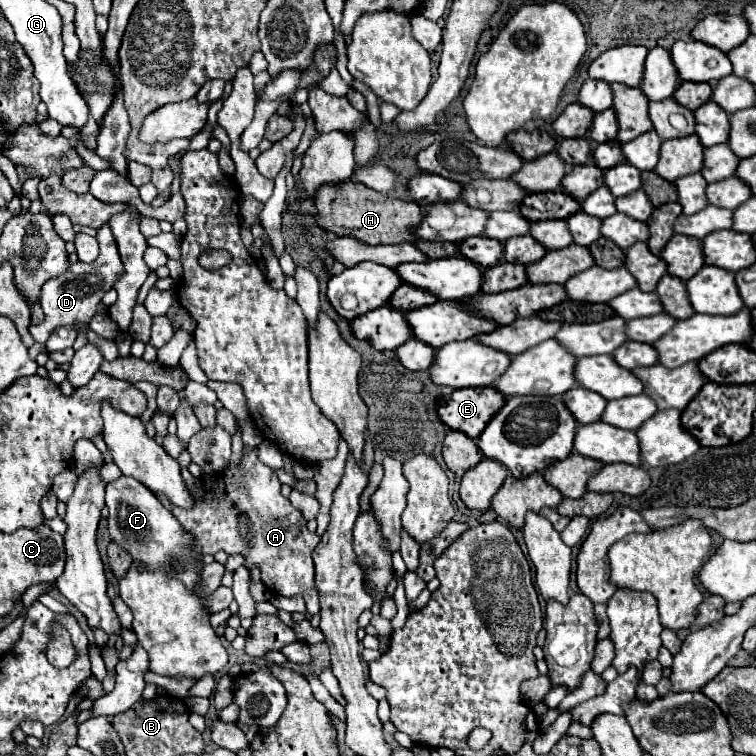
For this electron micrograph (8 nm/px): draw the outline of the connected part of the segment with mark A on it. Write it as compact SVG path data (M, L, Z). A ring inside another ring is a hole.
M244 447L238 465L228 463L228 467L224 467L224 471L210 483L196 479L196 485L202 489L202 501L194 499L190 509L174 507L166 495L156 495L162 505L180 521L182 529L194 537L194 549L204 555L214 555L218 551L242 555L246 569L260 569L266 589L284 597L302 595L308 613L320 613L312 563L312 551L320 543L320 537L308 531L302 513L294 509L286 497L282 497L276 471L258 459L256 447ZM242 515L246 515L250 521L250 541L244 541L238 531Z

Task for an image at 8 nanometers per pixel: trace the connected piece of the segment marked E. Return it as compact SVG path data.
M470 387L440 397L436 411L448 429L462 431L476 439L502 405L504 399L498 391L490 391L490 387Z

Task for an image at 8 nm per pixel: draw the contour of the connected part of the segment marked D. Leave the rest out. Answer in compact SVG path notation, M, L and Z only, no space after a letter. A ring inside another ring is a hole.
M108 225L98 229L96 239L100 241L98 261L94 261L94 263L76 261L66 269L66 273L44 283L44 287L40 291L40 305L44 311L44 319L42 319L42 323L30 325L30 329L28 329L30 335L34 337L34 341L46 343L50 333L58 325L70 325L70 323L72 325L88 325L90 319L98 313L98 303L100 303L102 295L108 289L112 289L114 279L118 279L116 275L122 273L122 261L118 259L118 249L114 247L114 237L112 237L112 231Z

